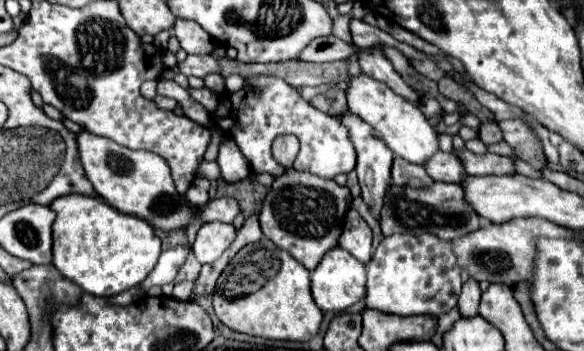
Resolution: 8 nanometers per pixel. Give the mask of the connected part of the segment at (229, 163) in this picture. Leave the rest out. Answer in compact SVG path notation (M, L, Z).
M224 138L224 140L222 140L216 162L218 162L220 172L222 172L222 178L224 178L226 182L244 180L244 178L248 178L250 172L252 172L248 160L246 160L244 154L238 150L238 146L236 146L236 142L234 142L232 138Z

